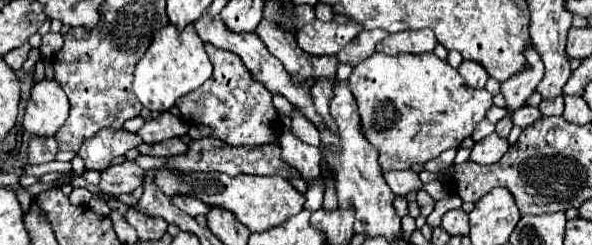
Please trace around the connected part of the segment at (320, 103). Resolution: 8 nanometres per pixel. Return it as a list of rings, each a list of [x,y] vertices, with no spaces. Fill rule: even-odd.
[[[262,20],[262,22],[260,22],[256,34],[258,34],[260,40],[266,44],[266,48],[284,64],[286,72],[292,76],[292,80],[294,80],[296,84],[312,80],[312,86],[310,86],[312,104],[314,104],[316,112],[320,112],[324,124],[328,124],[328,130],[330,130],[330,132],[336,132],[336,124],[332,124],[332,116],[330,116],[330,100],[332,100],[332,96],[334,96],[332,88],[334,88],[334,82],[336,82],[338,58],[336,58],[336,56],[312,56],[312,54],[306,54],[304,50],[300,50],[300,46],[296,44],[296,38],[294,38],[290,32],[284,32],[282,28],[278,28],[276,24],[272,24],[272,22],[268,22],[268,20]]]

